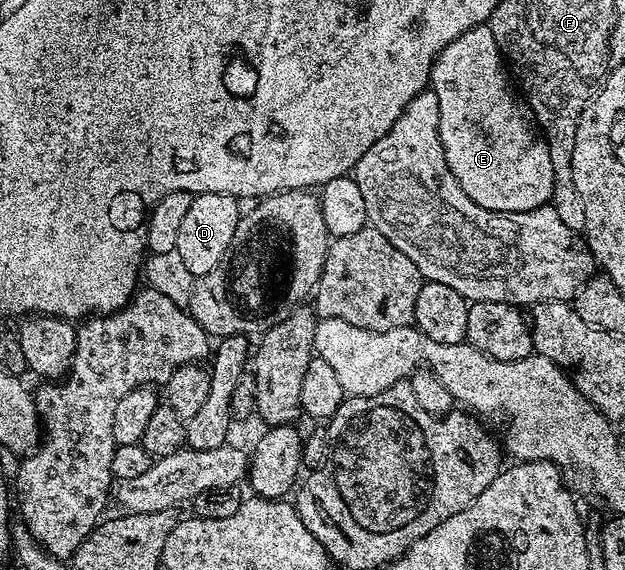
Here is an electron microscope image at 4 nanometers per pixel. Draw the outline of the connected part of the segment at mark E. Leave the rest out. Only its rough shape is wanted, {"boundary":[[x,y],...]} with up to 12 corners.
{"boundary":[[491,27],[432,63],[440,142],[491,212],[551,201],[550,150]]}

